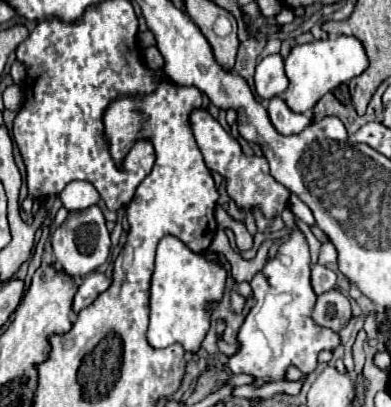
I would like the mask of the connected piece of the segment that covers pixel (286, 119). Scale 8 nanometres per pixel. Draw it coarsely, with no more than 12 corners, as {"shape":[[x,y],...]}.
{"shape":[[280,96],[268,100],[268,114],[280,134],[302,132],[312,112],[292,112]]}

